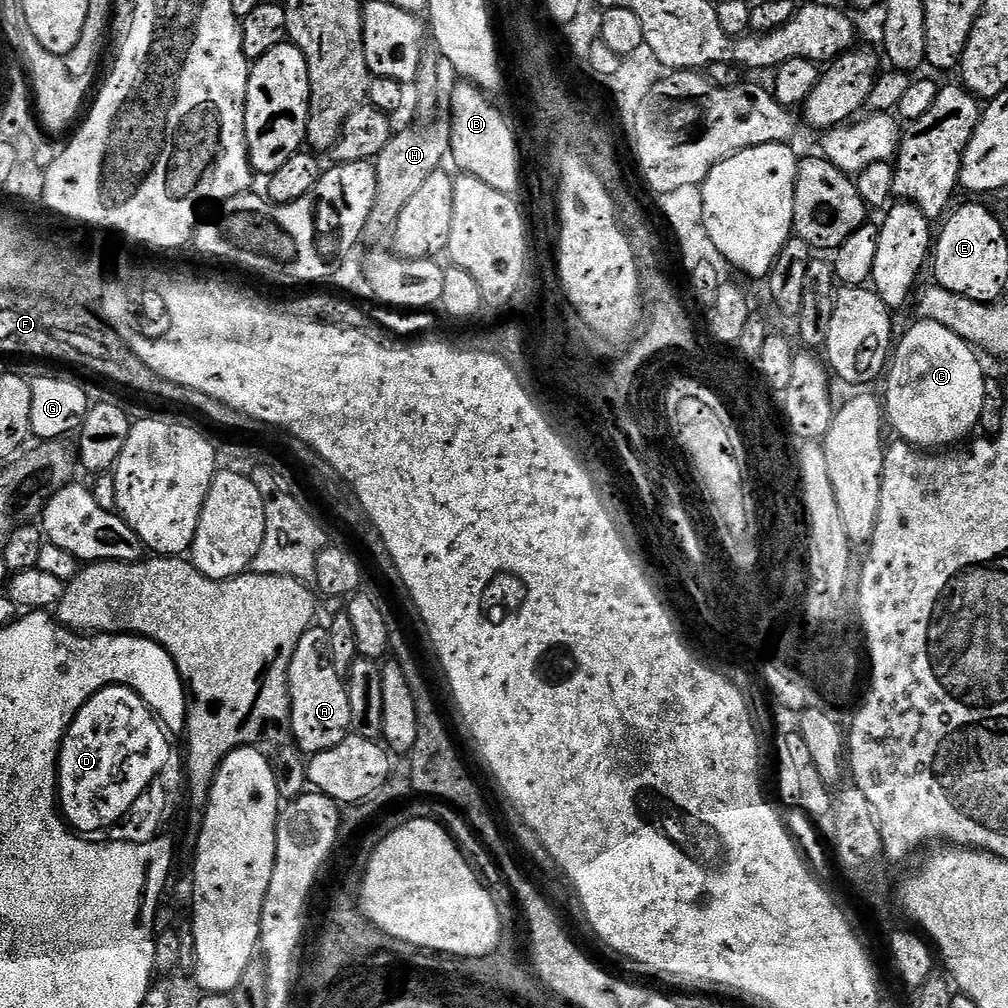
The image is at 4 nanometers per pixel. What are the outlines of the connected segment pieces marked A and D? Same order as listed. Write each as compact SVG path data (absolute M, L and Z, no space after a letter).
M313 626L302 634L290 662L288 685L292 699L290 734L301 752L330 750L352 732L348 686L342 672L332 665L332 640L326 629Z
M128 685L104 689L89 704L76 721L72 736L68 736L68 748L64 749L64 805L69 816L80 828L99 828L124 813L136 794L145 789L157 769L165 771L172 754L169 735L156 714L140 695Z

